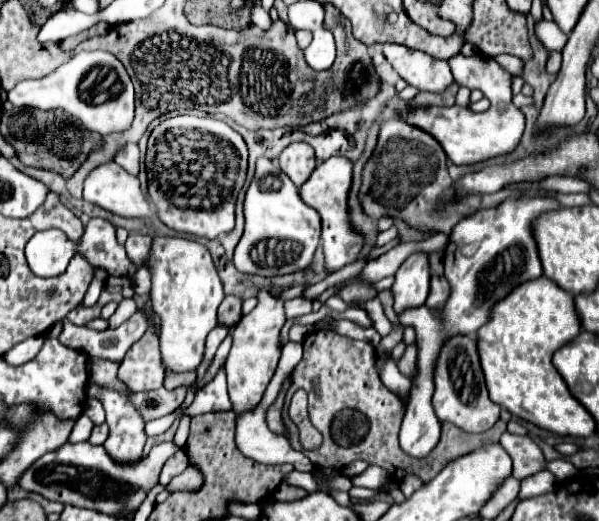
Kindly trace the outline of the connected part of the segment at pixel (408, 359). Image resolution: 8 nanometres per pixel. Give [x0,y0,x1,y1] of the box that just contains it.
[397,341,419,379]

